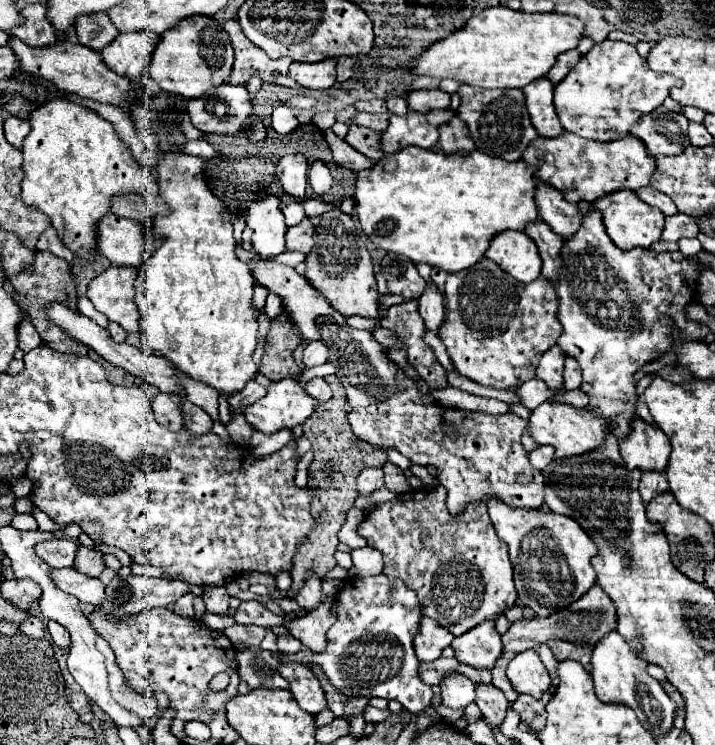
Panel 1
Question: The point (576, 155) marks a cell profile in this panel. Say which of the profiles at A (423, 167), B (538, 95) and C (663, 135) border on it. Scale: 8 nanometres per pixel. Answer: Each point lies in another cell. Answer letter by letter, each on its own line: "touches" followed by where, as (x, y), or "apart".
A: touches (530, 168)
B: touches (551, 137)
C: touches (645, 145)

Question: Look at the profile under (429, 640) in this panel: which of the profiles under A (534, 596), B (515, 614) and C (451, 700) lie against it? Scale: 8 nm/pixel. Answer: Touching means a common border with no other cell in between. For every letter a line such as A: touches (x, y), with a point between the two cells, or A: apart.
A: apart
B: apart
C: apart

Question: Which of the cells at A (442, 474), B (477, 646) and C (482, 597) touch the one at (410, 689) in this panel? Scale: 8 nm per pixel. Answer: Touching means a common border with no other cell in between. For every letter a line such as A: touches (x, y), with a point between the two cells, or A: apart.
A: apart
B: apart
C: touches (409, 587)

